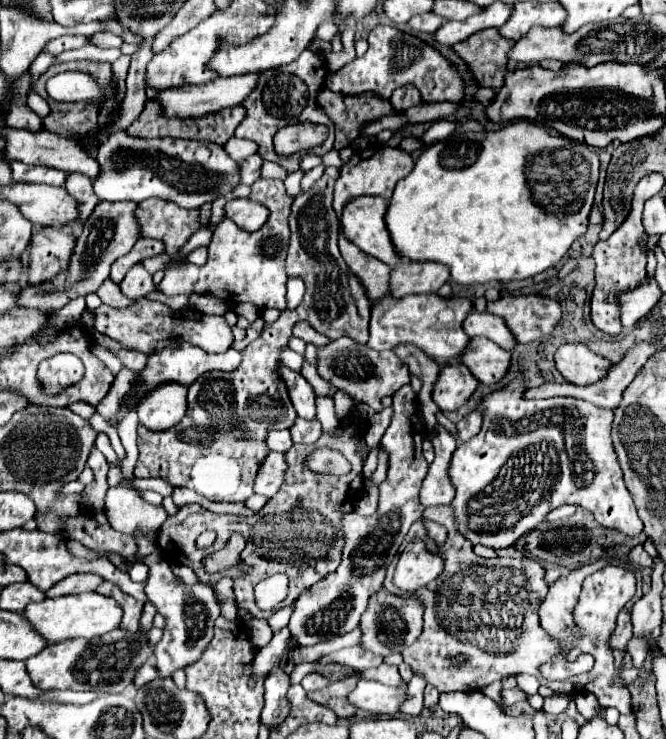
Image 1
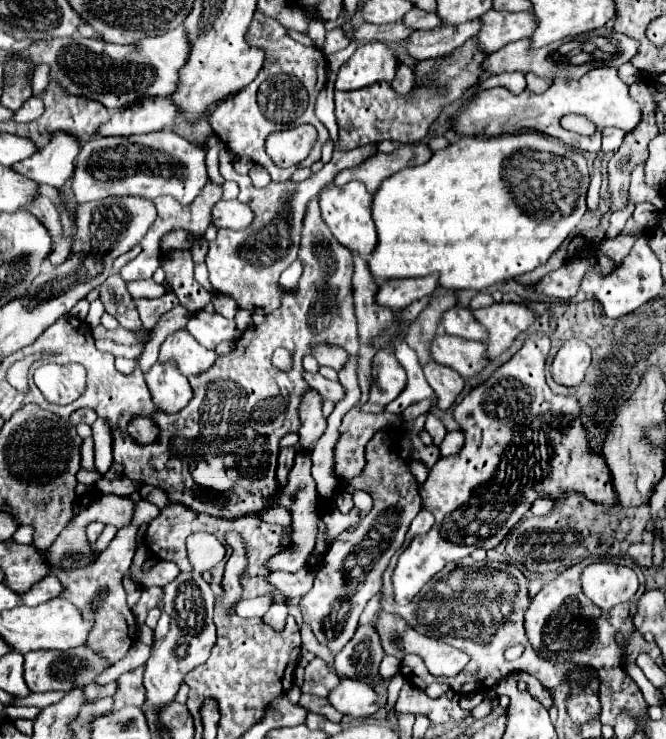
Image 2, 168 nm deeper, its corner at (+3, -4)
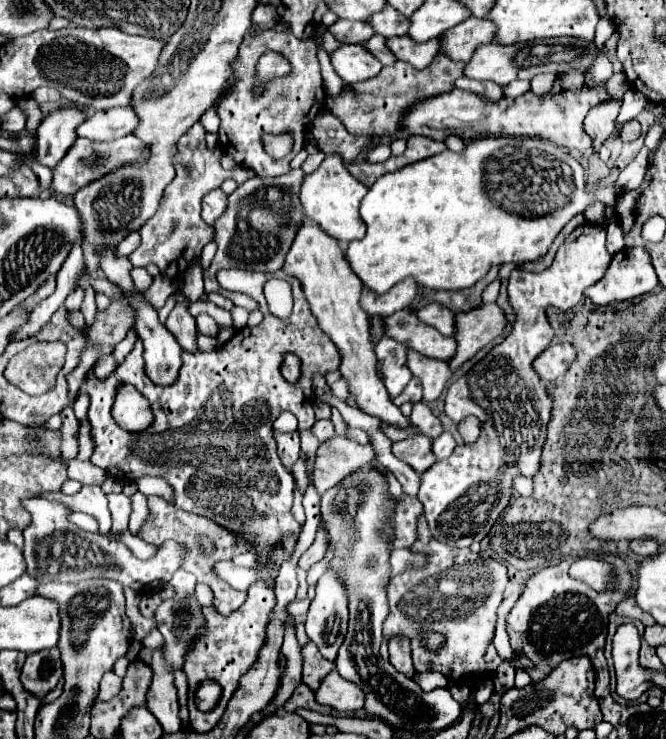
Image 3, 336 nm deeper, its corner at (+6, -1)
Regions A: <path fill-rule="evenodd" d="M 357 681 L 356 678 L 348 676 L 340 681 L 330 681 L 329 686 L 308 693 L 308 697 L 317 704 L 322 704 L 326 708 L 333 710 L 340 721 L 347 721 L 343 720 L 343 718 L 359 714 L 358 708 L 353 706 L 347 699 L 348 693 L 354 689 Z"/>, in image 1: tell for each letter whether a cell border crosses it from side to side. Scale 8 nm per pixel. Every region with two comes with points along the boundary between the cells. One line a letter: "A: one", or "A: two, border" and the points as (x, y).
A: one

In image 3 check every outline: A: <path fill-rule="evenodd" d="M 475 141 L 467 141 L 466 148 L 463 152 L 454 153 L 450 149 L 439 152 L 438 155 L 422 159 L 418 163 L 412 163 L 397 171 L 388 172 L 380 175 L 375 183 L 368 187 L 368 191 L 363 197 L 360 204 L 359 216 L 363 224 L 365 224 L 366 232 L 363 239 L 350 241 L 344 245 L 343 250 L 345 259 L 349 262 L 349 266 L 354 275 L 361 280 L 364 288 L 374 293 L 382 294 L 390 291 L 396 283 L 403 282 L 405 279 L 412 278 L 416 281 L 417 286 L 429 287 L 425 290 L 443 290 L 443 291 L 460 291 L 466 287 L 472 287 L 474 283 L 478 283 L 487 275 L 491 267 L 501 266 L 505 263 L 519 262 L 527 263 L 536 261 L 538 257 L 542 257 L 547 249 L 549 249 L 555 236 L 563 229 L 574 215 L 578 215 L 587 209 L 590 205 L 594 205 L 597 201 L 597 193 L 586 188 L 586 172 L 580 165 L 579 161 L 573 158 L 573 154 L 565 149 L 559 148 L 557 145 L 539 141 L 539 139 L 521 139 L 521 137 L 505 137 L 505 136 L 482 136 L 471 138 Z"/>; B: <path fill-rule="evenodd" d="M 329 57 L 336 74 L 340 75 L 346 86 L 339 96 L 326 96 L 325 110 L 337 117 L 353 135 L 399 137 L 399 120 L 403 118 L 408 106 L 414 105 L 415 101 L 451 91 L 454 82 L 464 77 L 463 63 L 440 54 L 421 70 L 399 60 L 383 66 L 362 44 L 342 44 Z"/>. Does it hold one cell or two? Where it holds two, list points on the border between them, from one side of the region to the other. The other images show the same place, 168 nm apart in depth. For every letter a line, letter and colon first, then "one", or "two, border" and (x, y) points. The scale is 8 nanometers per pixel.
A: one
B: two, border (384, 66), (374, 76), (346, 85)

